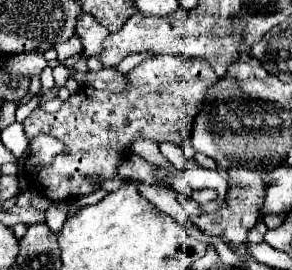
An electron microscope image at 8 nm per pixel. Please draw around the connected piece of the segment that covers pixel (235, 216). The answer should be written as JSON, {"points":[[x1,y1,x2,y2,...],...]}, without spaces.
{"points":[[232,167,232,169,226,169,226,173,230,177,228,191,226,191,226,205,222,205,220,209,216,209,212,213,206,213,206,215,194,219,194,225,208,235,222,237,224,241,230,241,234,247,240,247,240,245,246,243,248,231,256,225,256,219,260,215,258,209,262,207,262,201,264,201,264,195,266,195,266,175,268,175,268,171,252,171,252,169,246,169,246,167,236,167,236,169]]}

